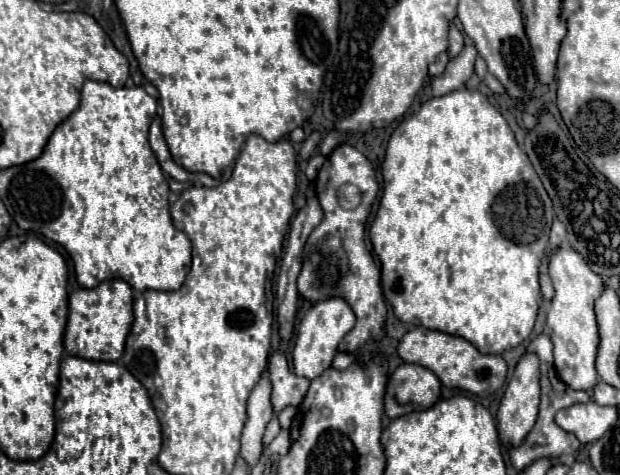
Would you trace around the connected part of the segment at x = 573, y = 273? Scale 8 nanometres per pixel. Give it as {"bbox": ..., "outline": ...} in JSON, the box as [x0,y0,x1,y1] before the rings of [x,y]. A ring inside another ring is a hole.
{"bbox":[544,248,604,390],"outline":[[[562,248],[562,250],[556,250],[552,254],[552,258],[550,258],[550,278],[554,282],[556,292],[554,292],[550,310],[548,310],[544,332],[550,334],[550,340],[554,344],[554,368],[558,372],[558,378],[566,386],[570,386],[574,390],[592,390],[600,380],[598,374],[596,374],[596,366],[594,366],[598,344],[600,344],[598,324],[596,324],[596,316],[594,316],[594,302],[604,290],[604,280],[598,274],[594,274],[586,266],[586,262],[582,262],[582,258],[578,258],[578,254],[574,254],[574,250],[570,250],[570,248]]]}

